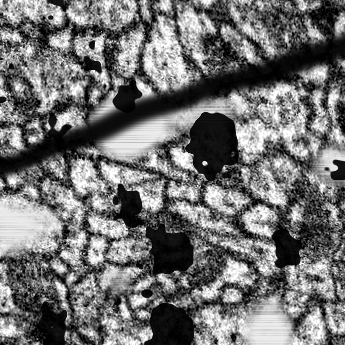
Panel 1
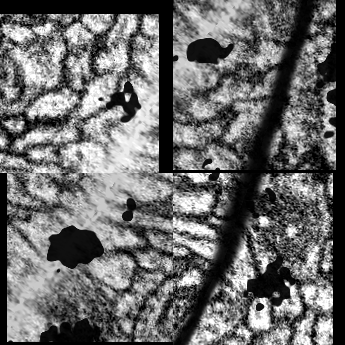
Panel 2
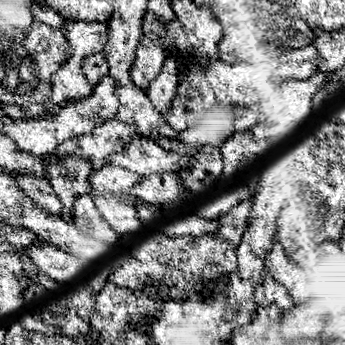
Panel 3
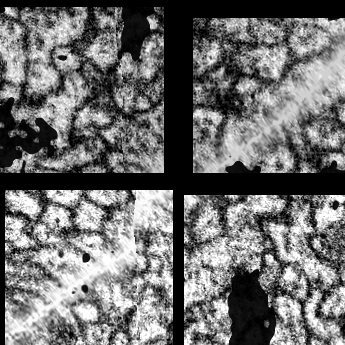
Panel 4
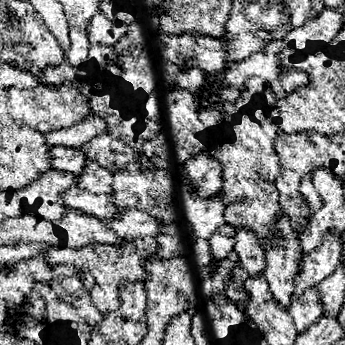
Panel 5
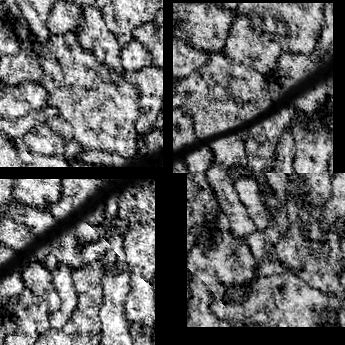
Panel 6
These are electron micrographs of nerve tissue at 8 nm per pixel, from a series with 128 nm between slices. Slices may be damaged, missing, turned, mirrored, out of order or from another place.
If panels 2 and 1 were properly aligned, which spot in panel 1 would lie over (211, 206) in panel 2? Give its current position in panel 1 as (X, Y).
(177, 178)

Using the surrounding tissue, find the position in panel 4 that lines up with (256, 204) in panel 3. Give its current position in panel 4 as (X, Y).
(281, 214)

